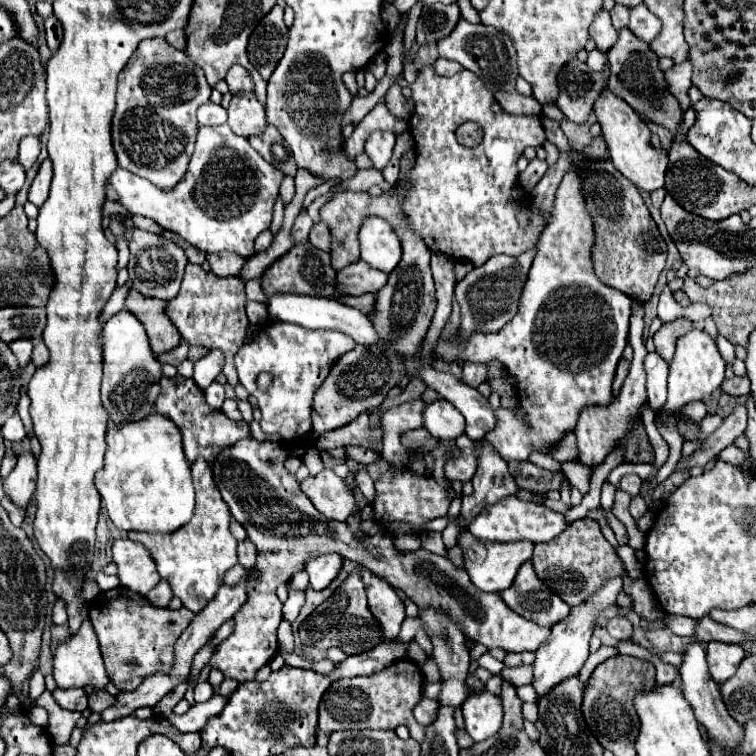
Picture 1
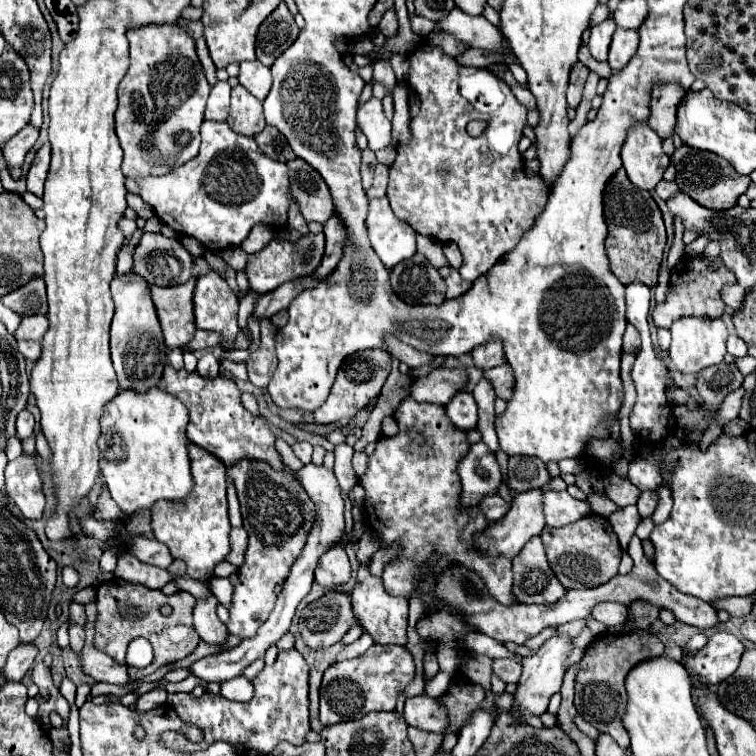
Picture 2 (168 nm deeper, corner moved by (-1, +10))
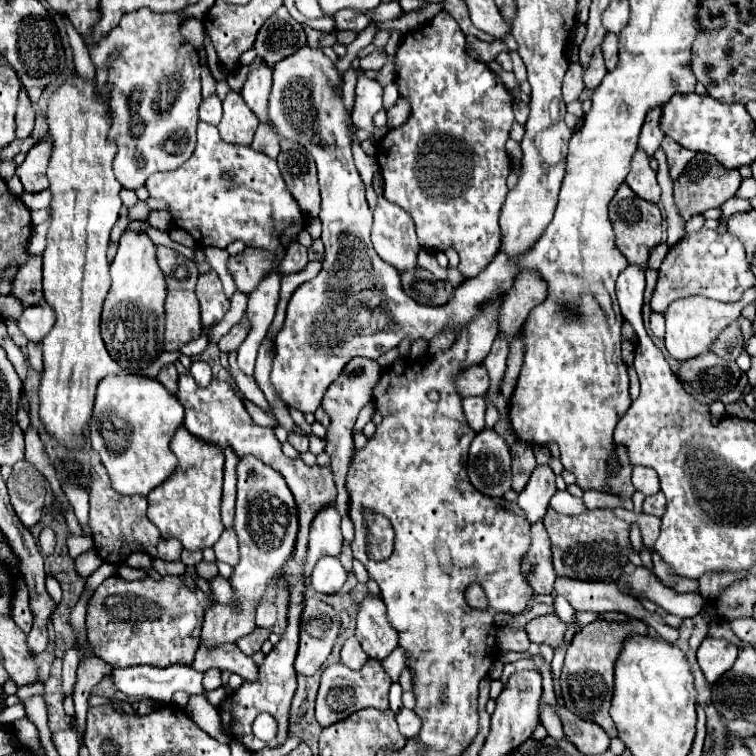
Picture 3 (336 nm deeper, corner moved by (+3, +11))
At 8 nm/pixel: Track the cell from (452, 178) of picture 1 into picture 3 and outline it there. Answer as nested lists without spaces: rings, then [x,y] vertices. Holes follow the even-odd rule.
[[[448,12],[436,14],[420,30],[406,34],[396,50],[394,66],[394,82],[400,96],[410,104],[410,116],[402,126],[388,130],[388,134],[378,142],[384,198],[412,216],[422,248],[454,248],[460,254],[458,270],[464,278],[474,278],[494,260],[500,246],[498,216],[508,194],[506,178],[510,174],[510,158],[504,144],[514,122],[512,94],[486,64],[466,52],[466,36]]]

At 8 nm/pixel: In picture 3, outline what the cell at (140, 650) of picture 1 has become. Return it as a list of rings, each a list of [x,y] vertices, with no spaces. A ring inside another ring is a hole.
[[[110,576],[110,580],[104,580],[96,588],[88,604],[88,616],[86,616],[88,640],[94,646],[94,654],[102,658],[104,662],[112,664],[114,668],[128,668],[128,666],[138,666],[138,664],[168,668],[172,664],[190,664],[198,648],[204,612],[214,602],[216,600],[212,594],[206,596],[200,588],[190,588],[180,576],[162,576],[160,580],[146,576],[134,582],[122,580],[118,576]]]

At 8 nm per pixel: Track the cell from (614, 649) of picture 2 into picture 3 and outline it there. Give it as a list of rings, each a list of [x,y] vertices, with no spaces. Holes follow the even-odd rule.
[[[598,618],[596,622],[580,628],[568,646],[564,668],[560,674],[560,686],[562,686],[562,698],[566,708],[570,708],[576,716],[582,716],[584,720],[596,722],[604,728],[604,732],[610,738],[616,738],[616,726],[610,720],[610,702],[614,694],[614,662],[620,654],[622,640],[626,634],[648,634],[646,624],[642,620],[632,618],[630,622],[608,622]]]

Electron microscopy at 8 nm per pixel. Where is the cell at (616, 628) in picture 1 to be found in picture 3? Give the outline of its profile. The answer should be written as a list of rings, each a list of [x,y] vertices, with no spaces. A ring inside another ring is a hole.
[[[558,576],[556,578],[556,584],[554,584],[554,590],[556,590],[556,594],[564,596],[572,604],[572,608],[578,610],[578,612],[584,612],[584,610],[594,610],[598,614],[604,614],[604,612],[624,612],[624,614],[628,614],[632,618],[638,618],[638,620],[644,620],[646,624],[652,624],[652,628],[664,640],[668,640],[672,644],[678,640],[678,628],[668,626],[658,614],[650,614],[648,610],[644,610],[638,604],[638,600],[622,594],[614,584],[608,584],[608,582],[584,582],[584,580],[574,580],[574,578],[568,578],[568,576]]]

